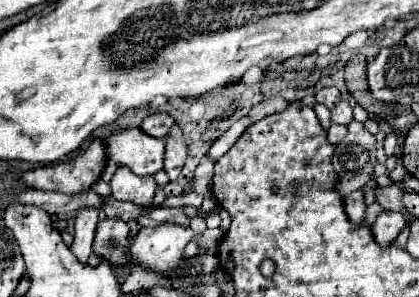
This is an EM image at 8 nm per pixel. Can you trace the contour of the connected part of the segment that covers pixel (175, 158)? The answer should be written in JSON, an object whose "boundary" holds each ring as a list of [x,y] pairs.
{"boundary":[[[169,137],[165,141],[165,171],[169,175],[169,179],[177,179],[183,165],[185,165],[185,159],[187,159],[187,143],[183,139],[173,139]]]}

